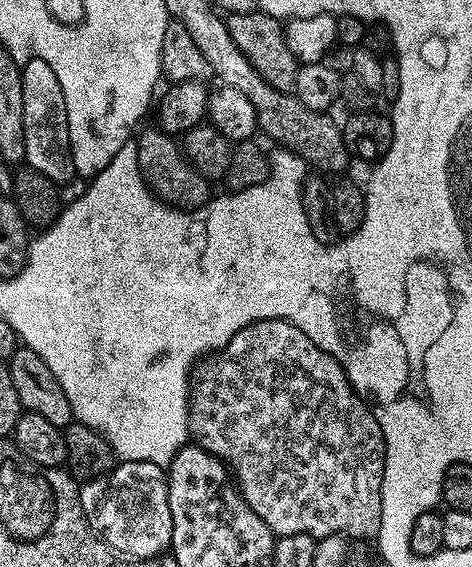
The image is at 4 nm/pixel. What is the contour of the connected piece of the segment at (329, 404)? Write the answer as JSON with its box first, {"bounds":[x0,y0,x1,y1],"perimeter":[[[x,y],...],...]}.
{"bounds":[187,320,385,541],"perimeter":[[[260,320],[236,332],[216,354],[204,357],[193,368],[187,385],[189,390],[189,434],[192,443],[209,452],[229,469],[235,487],[241,497],[267,522],[267,526],[277,536],[287,534],[307,534],[314,538],[323,536],[343,536],[353,540],[372,541],[379,530],[381,521],[381,483],[385,469],[385,439],[379,422],[373,417],[373,409],[357,395],[345,368],[329,353],[324,352],[303,330],[299,330],[286,320]]]}

